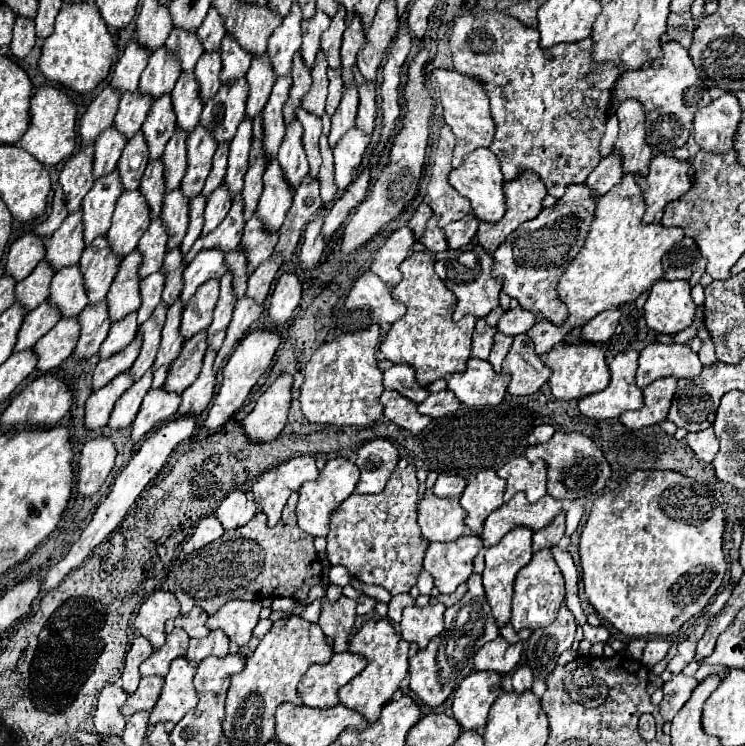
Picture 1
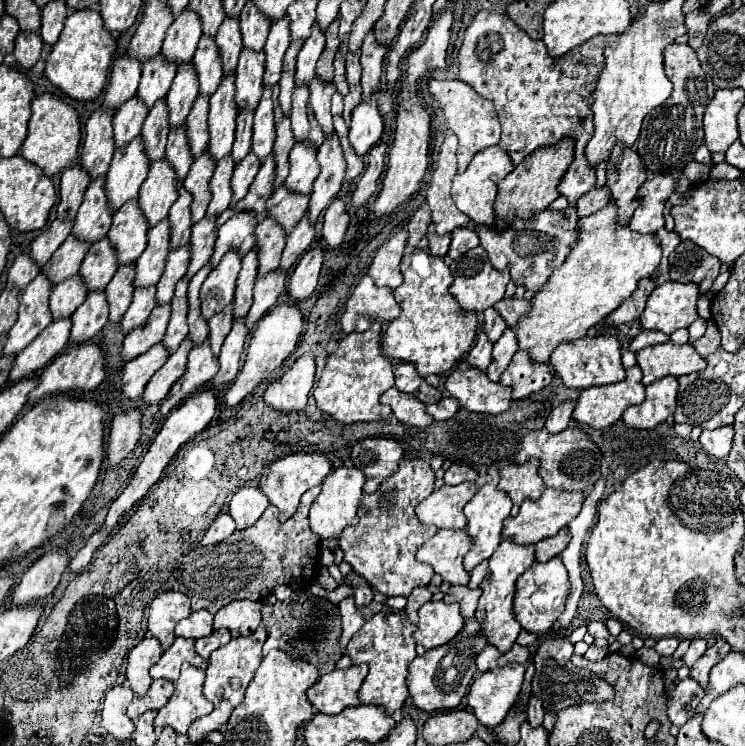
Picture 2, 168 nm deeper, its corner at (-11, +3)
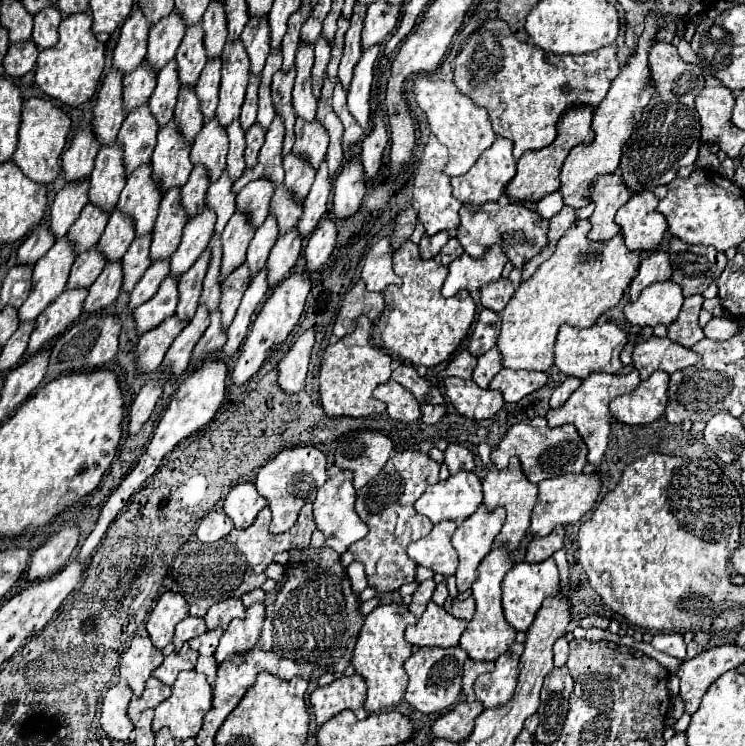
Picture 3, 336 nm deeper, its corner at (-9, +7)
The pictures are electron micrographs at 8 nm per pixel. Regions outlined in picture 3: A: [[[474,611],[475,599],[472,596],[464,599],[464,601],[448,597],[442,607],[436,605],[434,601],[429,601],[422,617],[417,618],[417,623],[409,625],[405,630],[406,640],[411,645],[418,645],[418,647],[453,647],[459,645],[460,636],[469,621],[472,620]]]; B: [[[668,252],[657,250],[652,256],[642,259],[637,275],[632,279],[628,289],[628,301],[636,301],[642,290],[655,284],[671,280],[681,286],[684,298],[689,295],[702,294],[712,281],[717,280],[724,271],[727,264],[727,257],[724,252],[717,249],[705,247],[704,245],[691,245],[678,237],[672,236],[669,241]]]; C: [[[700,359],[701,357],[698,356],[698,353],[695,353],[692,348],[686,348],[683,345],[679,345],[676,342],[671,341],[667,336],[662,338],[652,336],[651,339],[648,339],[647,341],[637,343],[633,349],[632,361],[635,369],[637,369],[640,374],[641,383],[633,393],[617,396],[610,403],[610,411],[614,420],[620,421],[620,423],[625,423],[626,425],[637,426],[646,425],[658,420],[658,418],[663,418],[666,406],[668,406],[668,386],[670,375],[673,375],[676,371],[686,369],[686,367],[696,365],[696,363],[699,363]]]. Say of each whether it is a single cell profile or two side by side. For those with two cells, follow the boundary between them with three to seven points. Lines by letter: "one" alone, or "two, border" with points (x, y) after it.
A: two, border (443, 605), (452, 614), (465, 618), (468, 621)
B: two, border (668, 251), (670, 265), (671, 279)
C: two, border (670, 374), (658, 369), (641, 381)

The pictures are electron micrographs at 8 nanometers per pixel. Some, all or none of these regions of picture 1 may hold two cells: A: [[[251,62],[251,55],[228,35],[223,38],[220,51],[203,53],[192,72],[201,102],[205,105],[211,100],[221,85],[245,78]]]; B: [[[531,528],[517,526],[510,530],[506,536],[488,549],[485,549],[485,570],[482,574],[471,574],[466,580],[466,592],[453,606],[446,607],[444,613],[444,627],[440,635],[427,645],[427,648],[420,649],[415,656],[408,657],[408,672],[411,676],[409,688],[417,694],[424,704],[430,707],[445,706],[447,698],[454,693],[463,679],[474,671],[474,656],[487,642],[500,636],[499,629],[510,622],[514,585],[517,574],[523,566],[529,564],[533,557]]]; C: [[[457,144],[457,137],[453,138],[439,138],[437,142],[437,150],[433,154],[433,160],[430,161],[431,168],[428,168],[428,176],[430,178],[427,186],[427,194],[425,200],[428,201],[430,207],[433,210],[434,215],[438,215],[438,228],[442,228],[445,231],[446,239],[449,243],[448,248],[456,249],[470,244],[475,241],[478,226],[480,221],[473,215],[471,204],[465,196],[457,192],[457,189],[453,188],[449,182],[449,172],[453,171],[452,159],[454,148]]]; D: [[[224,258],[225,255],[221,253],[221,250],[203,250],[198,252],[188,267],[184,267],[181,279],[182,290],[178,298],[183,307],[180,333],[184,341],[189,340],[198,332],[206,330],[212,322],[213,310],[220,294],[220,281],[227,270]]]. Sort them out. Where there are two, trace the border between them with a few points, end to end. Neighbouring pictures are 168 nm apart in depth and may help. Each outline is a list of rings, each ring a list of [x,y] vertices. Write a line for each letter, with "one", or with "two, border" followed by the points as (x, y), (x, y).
A: two, border (220, 51), (219, 78), (222, 84)
B: two, border (482, 574), (481, 581), (484, 593), (493, 619), (499, 627)
C: two, border (471, 213), (469, 212), (463, 217), (447, 223), (442, 228)
D: two, border (220, 280), (209, 279), (203, 283), (183, 308)

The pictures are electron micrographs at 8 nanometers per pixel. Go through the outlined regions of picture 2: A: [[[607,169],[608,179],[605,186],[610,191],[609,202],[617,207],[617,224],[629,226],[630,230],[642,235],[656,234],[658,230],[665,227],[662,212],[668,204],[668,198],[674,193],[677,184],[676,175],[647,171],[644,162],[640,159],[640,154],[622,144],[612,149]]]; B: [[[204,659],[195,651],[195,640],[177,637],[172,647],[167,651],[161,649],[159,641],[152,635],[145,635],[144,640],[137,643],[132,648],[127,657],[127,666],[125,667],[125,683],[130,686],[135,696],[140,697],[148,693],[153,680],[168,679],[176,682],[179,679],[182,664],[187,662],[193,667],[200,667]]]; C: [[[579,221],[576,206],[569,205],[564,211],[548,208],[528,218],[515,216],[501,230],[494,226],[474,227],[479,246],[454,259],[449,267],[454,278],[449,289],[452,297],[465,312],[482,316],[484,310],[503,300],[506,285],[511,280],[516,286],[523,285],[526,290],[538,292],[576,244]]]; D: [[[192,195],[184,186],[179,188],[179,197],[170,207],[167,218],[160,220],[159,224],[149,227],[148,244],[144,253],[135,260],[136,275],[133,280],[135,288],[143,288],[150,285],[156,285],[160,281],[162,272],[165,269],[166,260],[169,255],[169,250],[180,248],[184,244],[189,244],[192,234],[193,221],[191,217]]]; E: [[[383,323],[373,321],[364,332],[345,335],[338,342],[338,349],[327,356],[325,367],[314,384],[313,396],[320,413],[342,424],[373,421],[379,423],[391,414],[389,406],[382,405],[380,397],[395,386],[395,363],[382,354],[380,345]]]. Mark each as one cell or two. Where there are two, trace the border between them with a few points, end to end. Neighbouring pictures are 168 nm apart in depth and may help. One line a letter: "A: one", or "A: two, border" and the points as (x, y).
A: two, border (649, 172), (637, 189), (635, 195), (636, 207), (633, 210), (629, 225)
B: two, border (163, 651), (161, 657), (149, 669), (148, 672), (153, 679)
C: two, border (479, 246), (494, 267), (500, 270), (507, 265), (512, 279)
D: two, border (167, 217), (169, 233), (169, 249)
E: one

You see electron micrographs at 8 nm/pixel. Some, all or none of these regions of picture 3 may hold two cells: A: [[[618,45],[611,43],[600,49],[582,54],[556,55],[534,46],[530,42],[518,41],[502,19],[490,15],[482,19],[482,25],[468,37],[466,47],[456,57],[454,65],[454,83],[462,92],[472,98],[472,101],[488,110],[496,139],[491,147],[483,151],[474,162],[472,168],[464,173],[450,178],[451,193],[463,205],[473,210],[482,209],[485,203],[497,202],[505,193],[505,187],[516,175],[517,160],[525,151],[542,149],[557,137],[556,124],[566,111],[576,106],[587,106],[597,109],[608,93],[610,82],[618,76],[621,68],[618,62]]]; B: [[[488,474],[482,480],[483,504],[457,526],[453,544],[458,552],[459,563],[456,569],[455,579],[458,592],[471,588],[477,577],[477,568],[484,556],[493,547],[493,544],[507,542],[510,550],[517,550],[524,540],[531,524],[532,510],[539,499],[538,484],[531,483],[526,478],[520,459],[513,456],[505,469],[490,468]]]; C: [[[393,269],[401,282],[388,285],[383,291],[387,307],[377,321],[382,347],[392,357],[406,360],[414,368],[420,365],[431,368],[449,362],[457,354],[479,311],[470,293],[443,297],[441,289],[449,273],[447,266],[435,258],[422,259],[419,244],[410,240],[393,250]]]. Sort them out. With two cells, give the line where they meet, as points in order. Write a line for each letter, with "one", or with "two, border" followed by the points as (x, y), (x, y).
A: two, border (497, 136), (501, 135), (510, 142), (513, 157), (516, 160)
B: two, border (482, 504), (491, 508), (501, 506), (506, 513), (494, 542)
C: one

